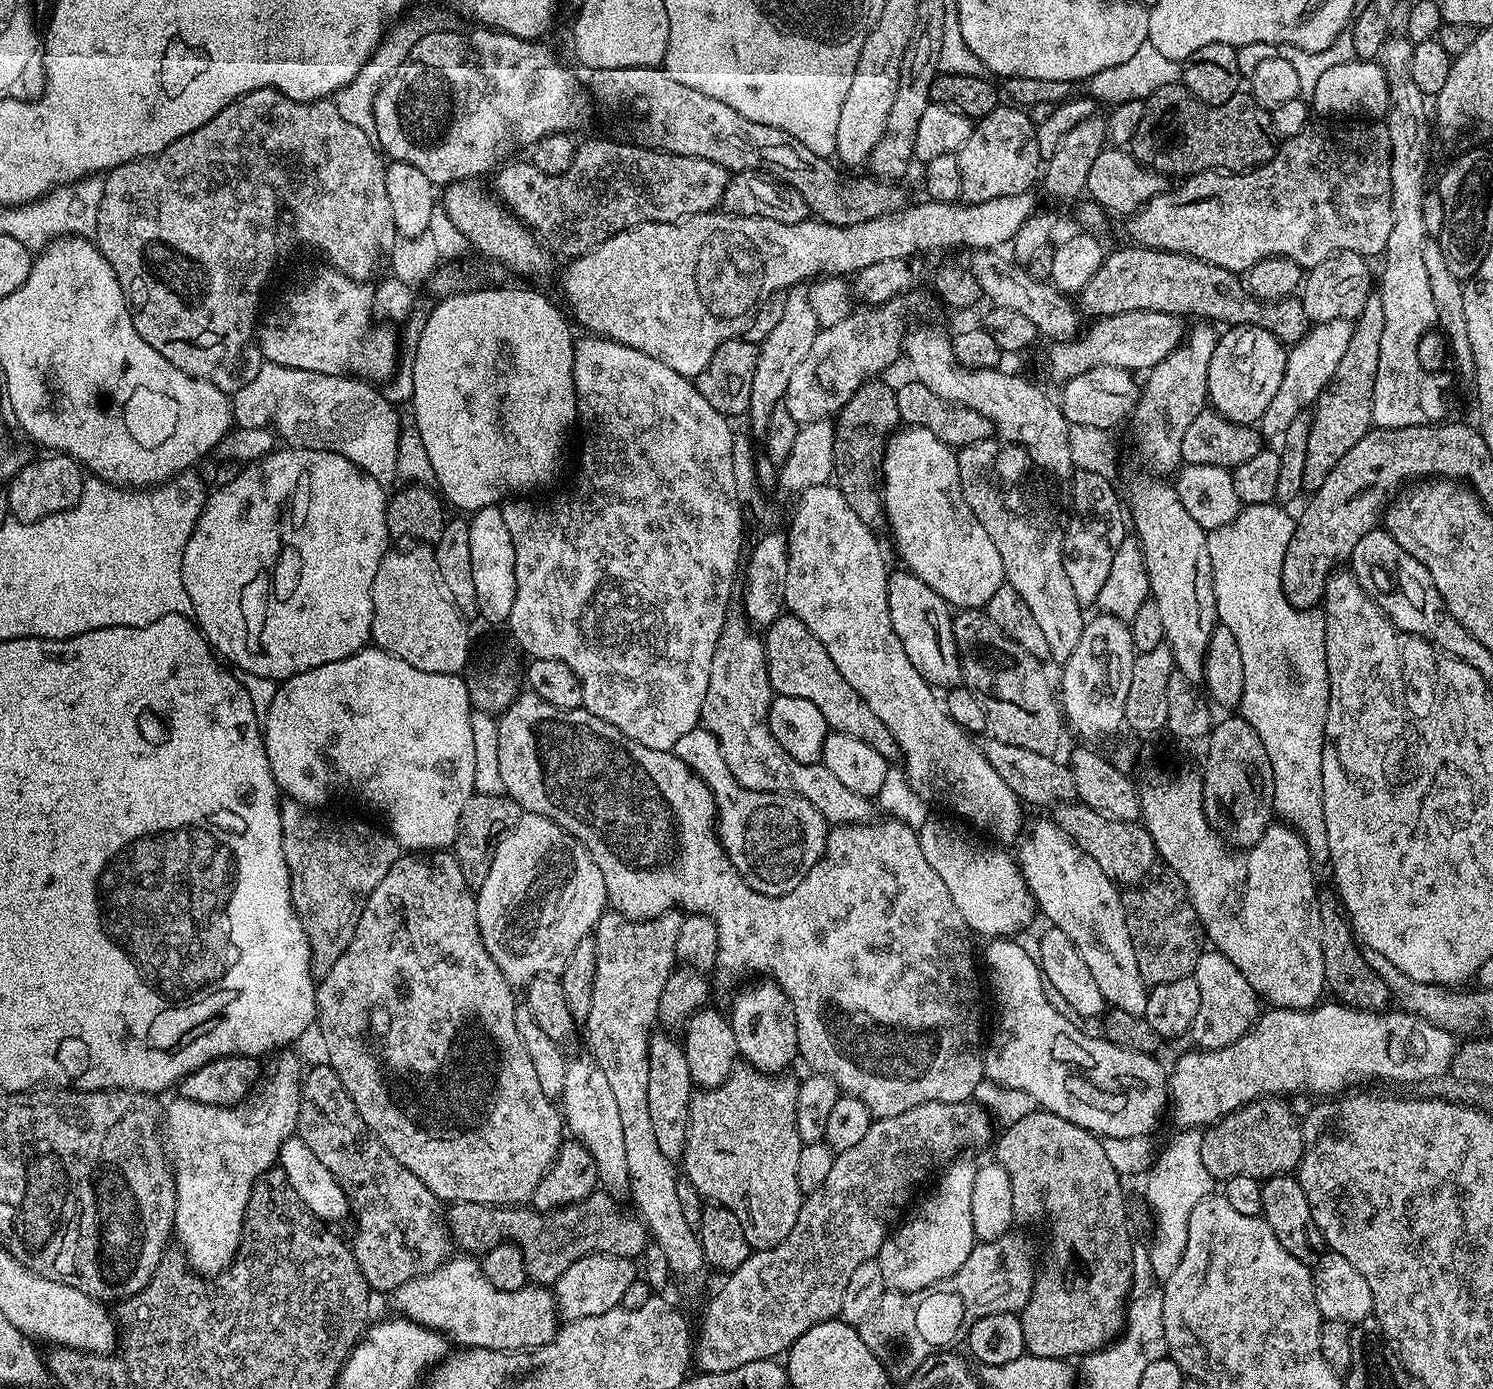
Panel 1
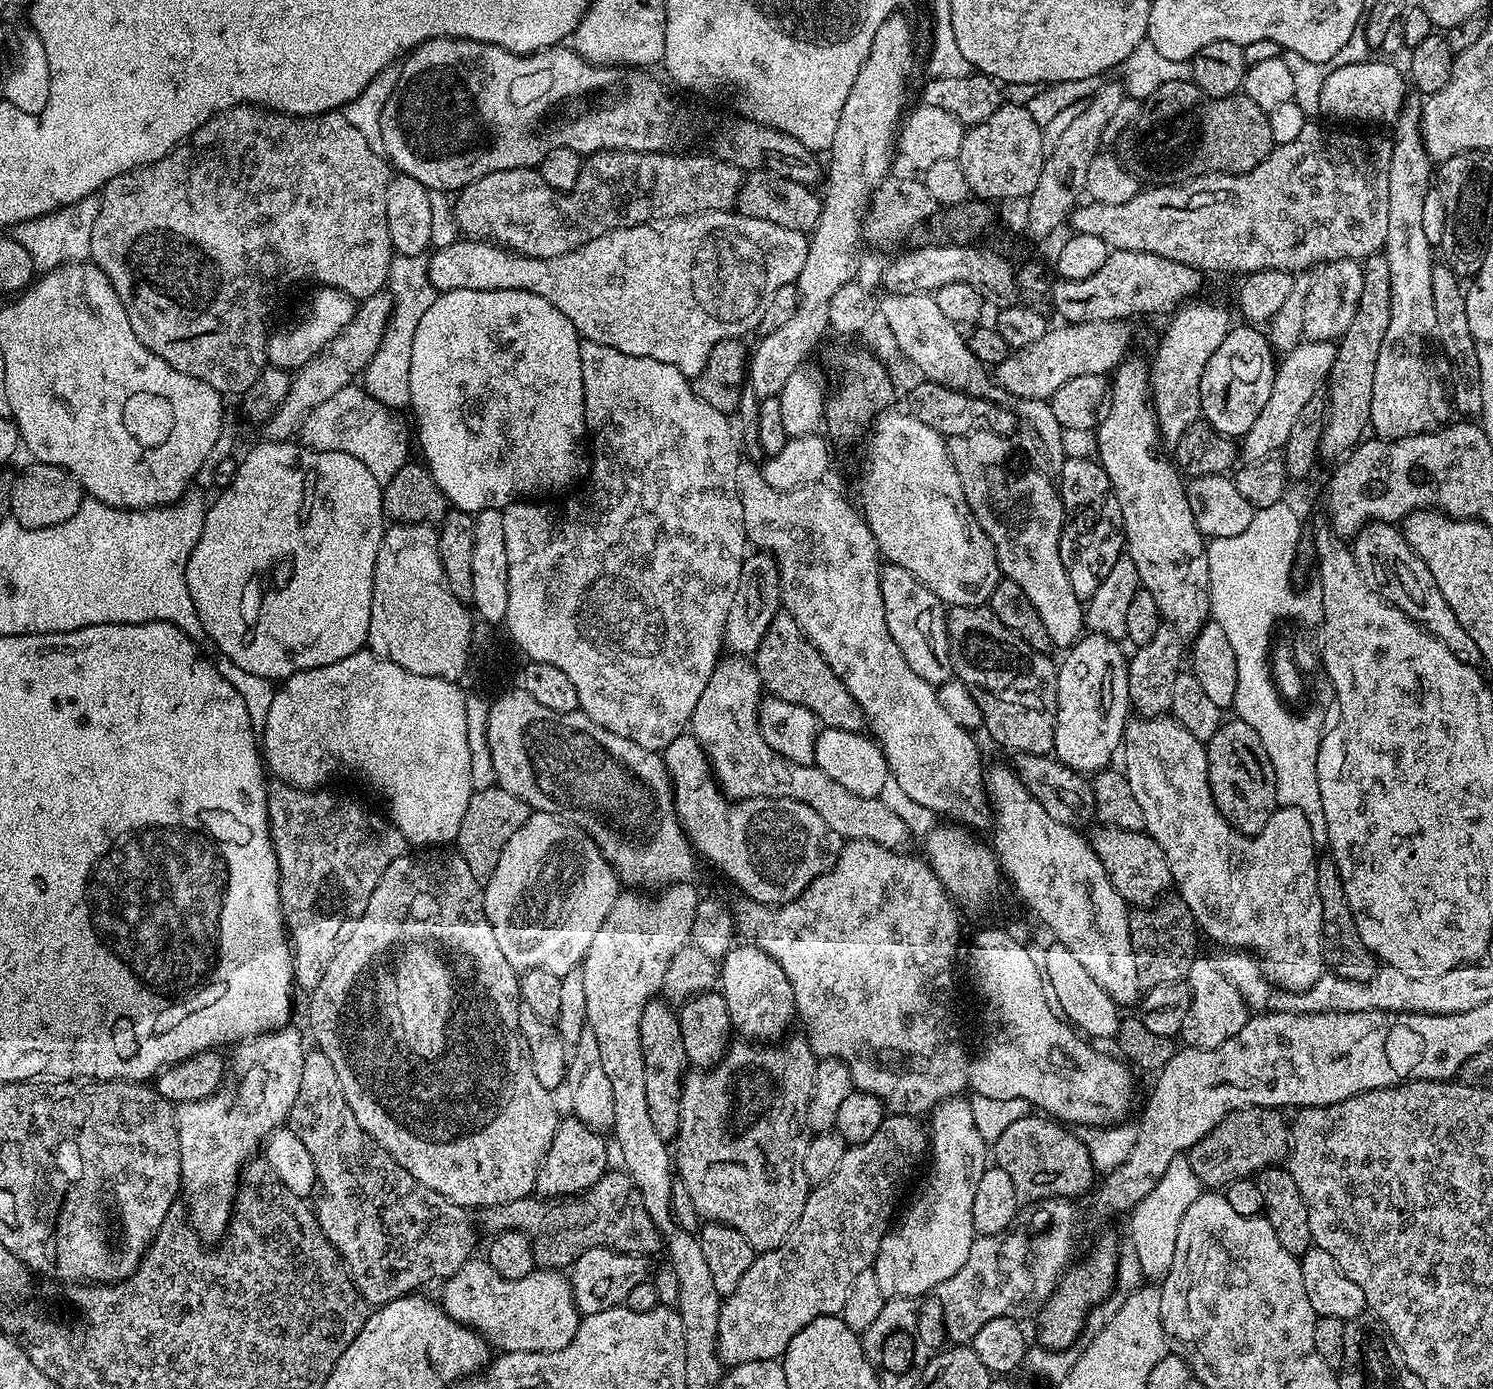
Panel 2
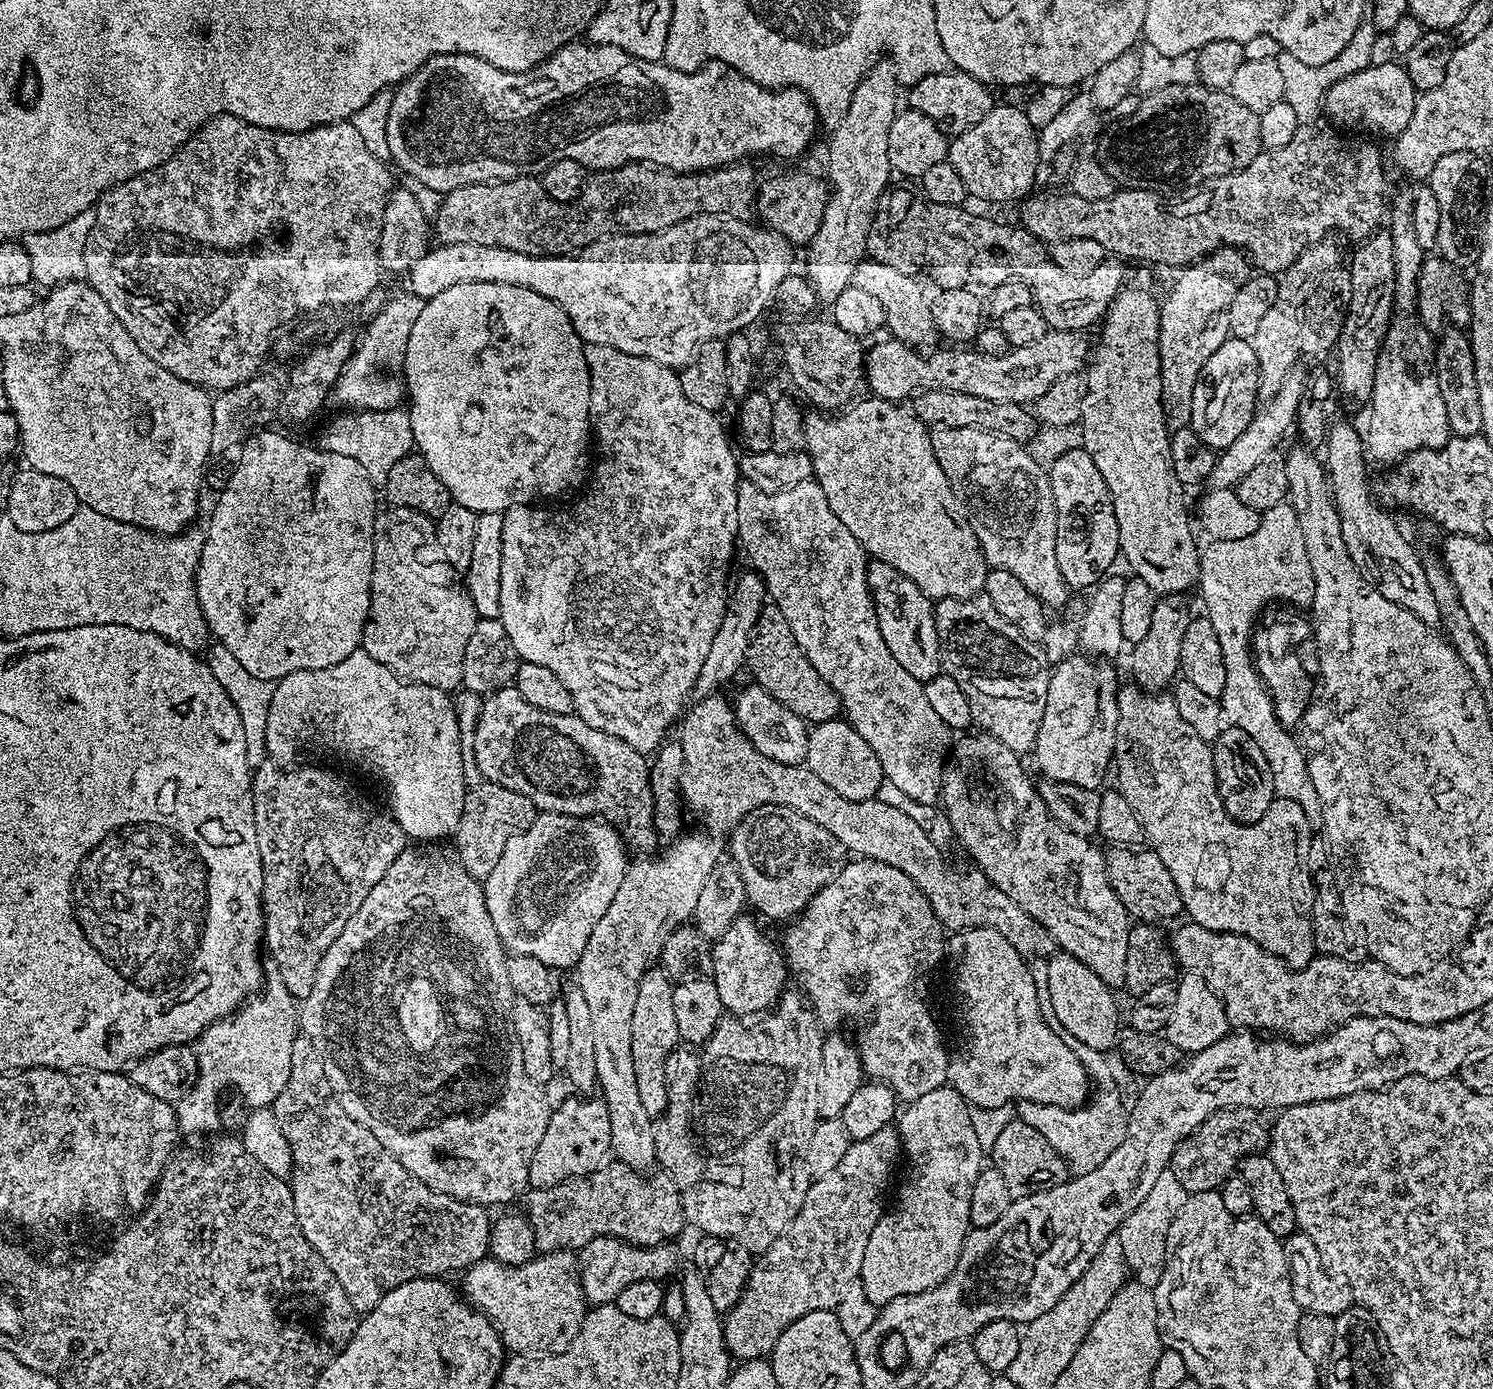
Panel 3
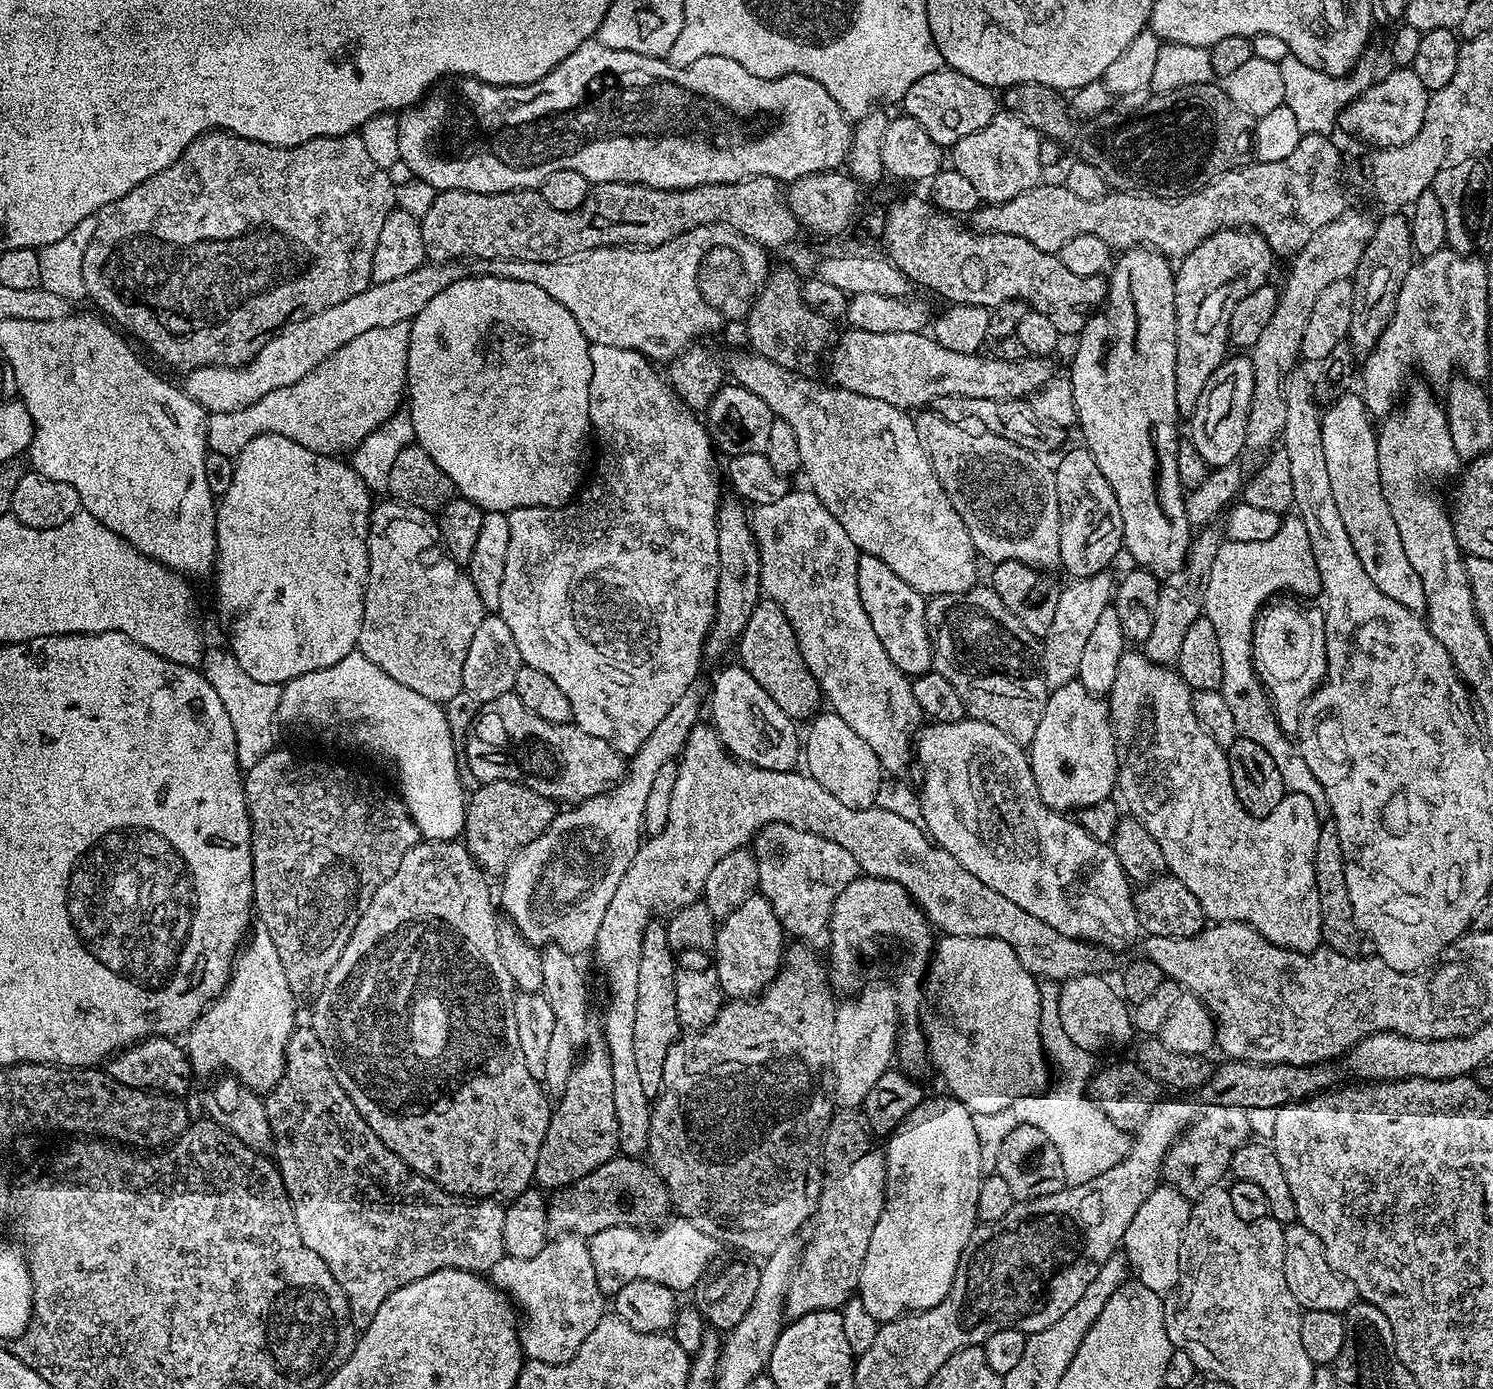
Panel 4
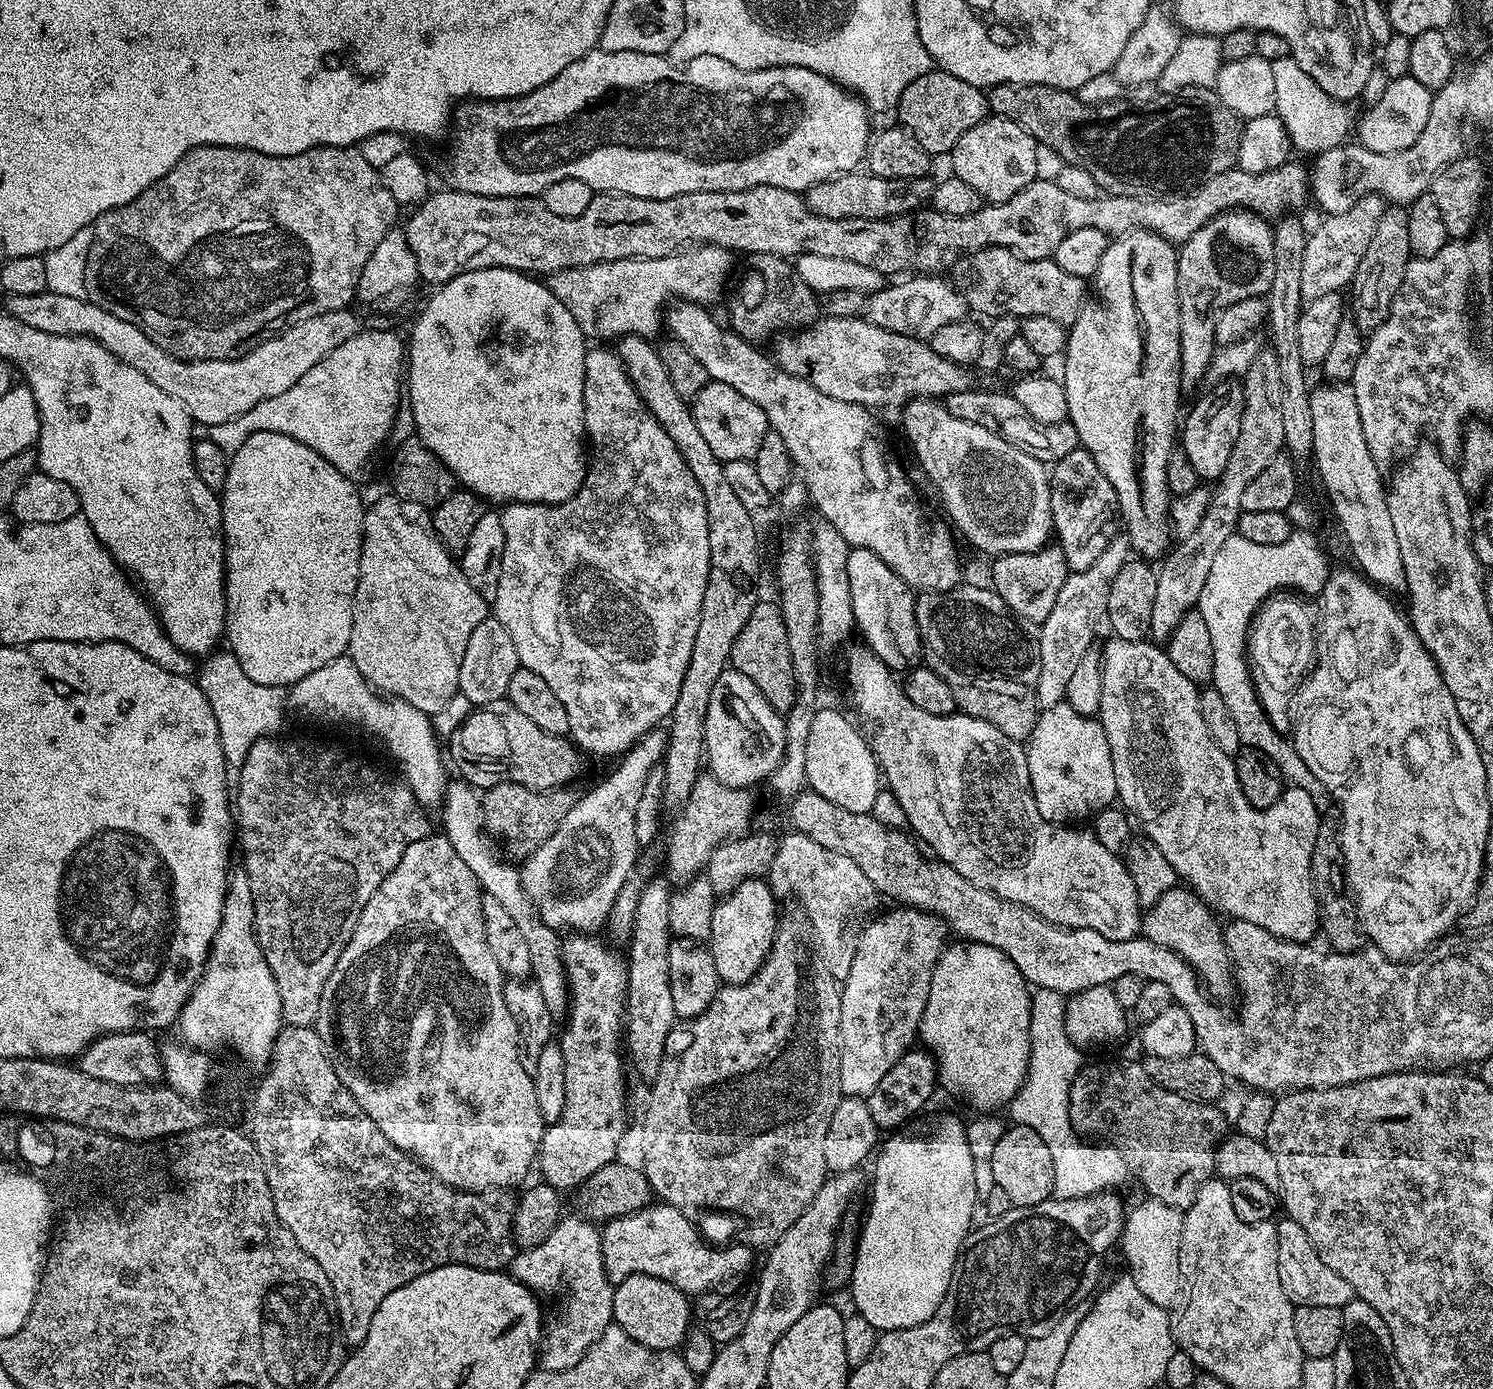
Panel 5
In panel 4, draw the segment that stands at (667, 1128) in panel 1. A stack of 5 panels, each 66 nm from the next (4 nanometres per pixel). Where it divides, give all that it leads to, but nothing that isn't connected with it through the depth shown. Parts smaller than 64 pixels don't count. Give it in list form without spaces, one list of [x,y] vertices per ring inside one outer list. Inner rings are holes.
[[[653,923],[642,938],[642,958],[638,962],[638,1006],[634,1009],[634,1059],[642,1090],[646,1090],[650,1098],[660,1095],[664,1086],[662,1066],[666,1066],[666,1054],[682,1035],[678,1006],[674,1002],[677,967],[678,960],[668,941],[667,927],[663,923]]]

